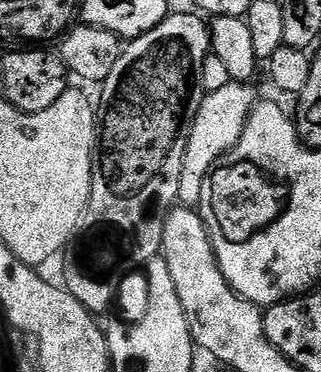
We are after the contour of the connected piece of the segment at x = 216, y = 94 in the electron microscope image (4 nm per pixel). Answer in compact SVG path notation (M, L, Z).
M232 83L221 87L221 91L213 91L203 97L201 107L197 111L197 119L193 123L193 135L189 135L189 147L185 151L185 163L181 171L181 187L178 204L183 207L195 207L199 204L201 187L210 175L211 170L231 152L241 139L245 123L252 109L257 104L257 96L250 84Z

